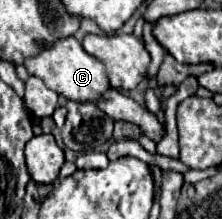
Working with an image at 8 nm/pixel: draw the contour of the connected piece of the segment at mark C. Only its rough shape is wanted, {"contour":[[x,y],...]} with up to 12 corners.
{"contour":[[74,36],[26,58],[32,76],[70,100],[110,88],[104,64]]}

